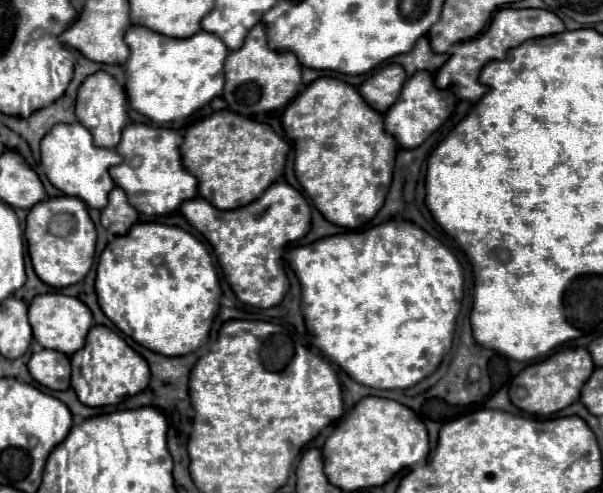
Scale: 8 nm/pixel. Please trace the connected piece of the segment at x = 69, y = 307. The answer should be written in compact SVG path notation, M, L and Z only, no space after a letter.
M64 294L36 296L28 306L28 320L34 340L42 348L56 348L56 352L64 352L66 356L72 356L72 352L78 352L84 346L86 334L92 328L92 312L88 310L88 306L78 298Z

